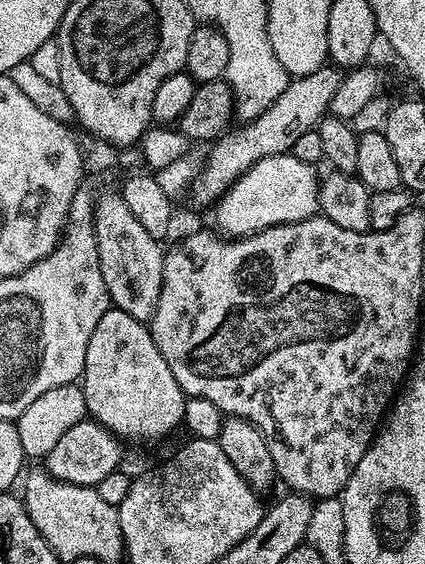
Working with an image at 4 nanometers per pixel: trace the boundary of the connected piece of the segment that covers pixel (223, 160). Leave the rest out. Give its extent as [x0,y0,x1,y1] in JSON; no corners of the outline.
[188,65,343,208]

